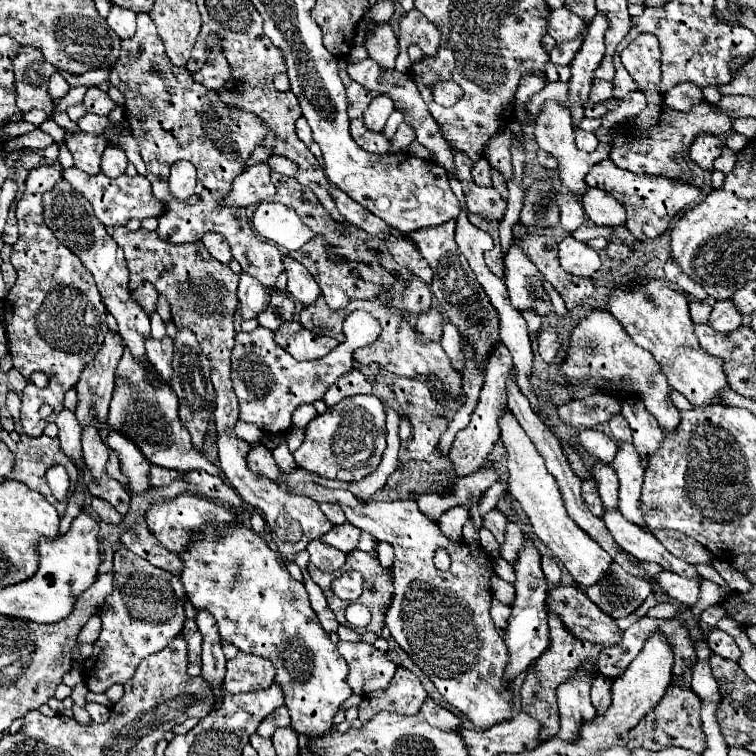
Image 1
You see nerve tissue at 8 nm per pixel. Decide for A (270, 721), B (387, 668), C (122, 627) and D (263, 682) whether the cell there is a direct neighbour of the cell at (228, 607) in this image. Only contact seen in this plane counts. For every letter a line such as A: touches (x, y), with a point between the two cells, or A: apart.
A: touches (288, 714)
B: touches (348, 668)
C: touches (183, 586)
D: touches (264, 658)

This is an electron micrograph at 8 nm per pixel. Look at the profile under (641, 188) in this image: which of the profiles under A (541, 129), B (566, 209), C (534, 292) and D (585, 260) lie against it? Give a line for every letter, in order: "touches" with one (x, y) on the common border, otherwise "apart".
A: touches (591, 167)
B: apart
C: apart
D: apart

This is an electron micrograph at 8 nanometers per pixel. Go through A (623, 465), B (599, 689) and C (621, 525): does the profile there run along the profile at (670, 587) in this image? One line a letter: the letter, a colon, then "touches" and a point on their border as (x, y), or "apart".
A: apart
B: apart
C: touches (681, 575)

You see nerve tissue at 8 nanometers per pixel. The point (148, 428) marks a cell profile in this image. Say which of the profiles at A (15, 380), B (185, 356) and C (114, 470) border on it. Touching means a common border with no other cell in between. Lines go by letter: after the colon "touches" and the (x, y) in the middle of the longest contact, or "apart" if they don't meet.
A: apart
B: touches (181, 420)
C: apart

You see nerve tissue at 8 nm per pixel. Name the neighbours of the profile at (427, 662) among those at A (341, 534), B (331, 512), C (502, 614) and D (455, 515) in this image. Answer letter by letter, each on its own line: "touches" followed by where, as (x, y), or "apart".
A: touches (355, 525)
B: touches (339, 507)
C: touches (493, 620)
D: touches (445, 534)

